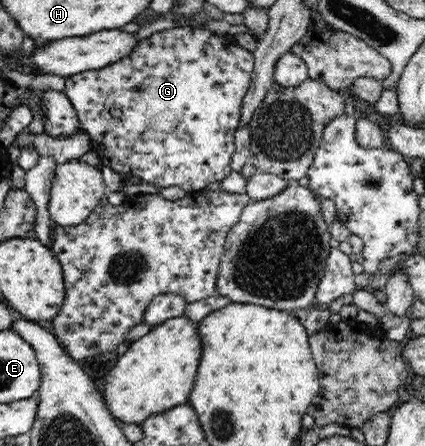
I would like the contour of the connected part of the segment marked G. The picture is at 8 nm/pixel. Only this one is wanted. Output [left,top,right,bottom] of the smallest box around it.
[65,25,254,192]

